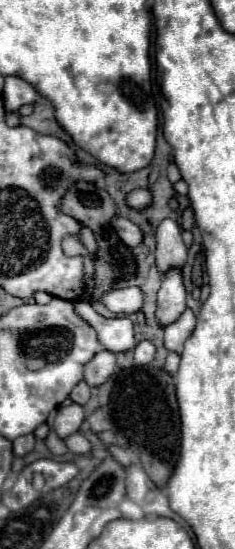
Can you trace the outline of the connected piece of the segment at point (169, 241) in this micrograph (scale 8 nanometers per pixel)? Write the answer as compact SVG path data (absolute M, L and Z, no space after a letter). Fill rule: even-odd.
M163 219L157 227L157 269L161 273L171 267L183 267L187 261L187 247L181 239L181 227L175 219Z

